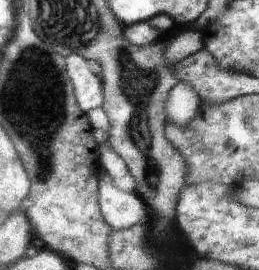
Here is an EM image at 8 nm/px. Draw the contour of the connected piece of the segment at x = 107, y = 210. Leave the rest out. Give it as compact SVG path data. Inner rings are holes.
M112 184L103 187L102 194L98 196L98 205L106 224L120 230L144 222L148 216L142 199Z

